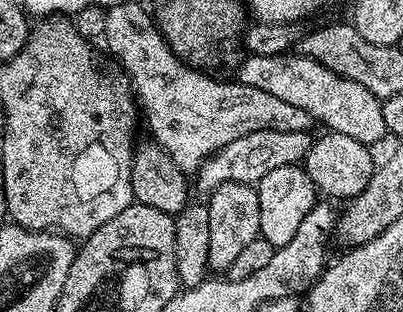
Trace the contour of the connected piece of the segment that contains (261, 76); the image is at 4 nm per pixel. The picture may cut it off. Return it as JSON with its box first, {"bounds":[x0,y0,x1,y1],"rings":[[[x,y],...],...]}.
{"bounds":[235,54,386,146],"rings":[[[298,54],[248,55],[240,61],[236,71],[238,72],[235,78],[238,83],[264,90],[286,103],[300,107],[310,114],[314,121],[325,124],[328,131],[346,134],[368,146],[373,146],[383,136],[386,137],[382,101],[366,90],[365,86],[343,75],[334,74],[333,70],[315,59]]]}

